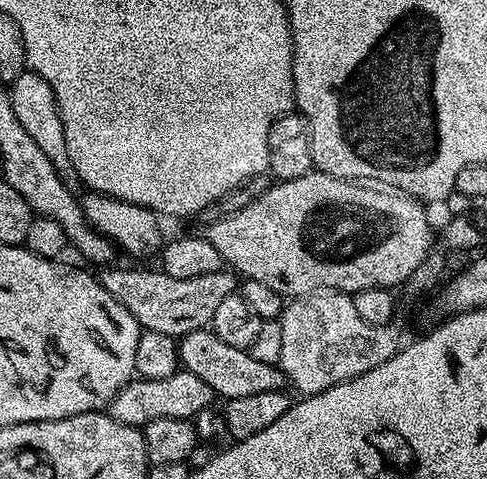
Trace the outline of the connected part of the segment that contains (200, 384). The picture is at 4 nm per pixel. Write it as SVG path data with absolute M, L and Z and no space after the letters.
M180 370L172 374L172 378L141 378L131 379L130 383L124 385L114 395L108 406L108 415L116 422L124 422L133 428L142 428L148 422L156 418L198 418L198 415L209 406L215 403L216 397L212 386L208 382L196 378L196 374Z

